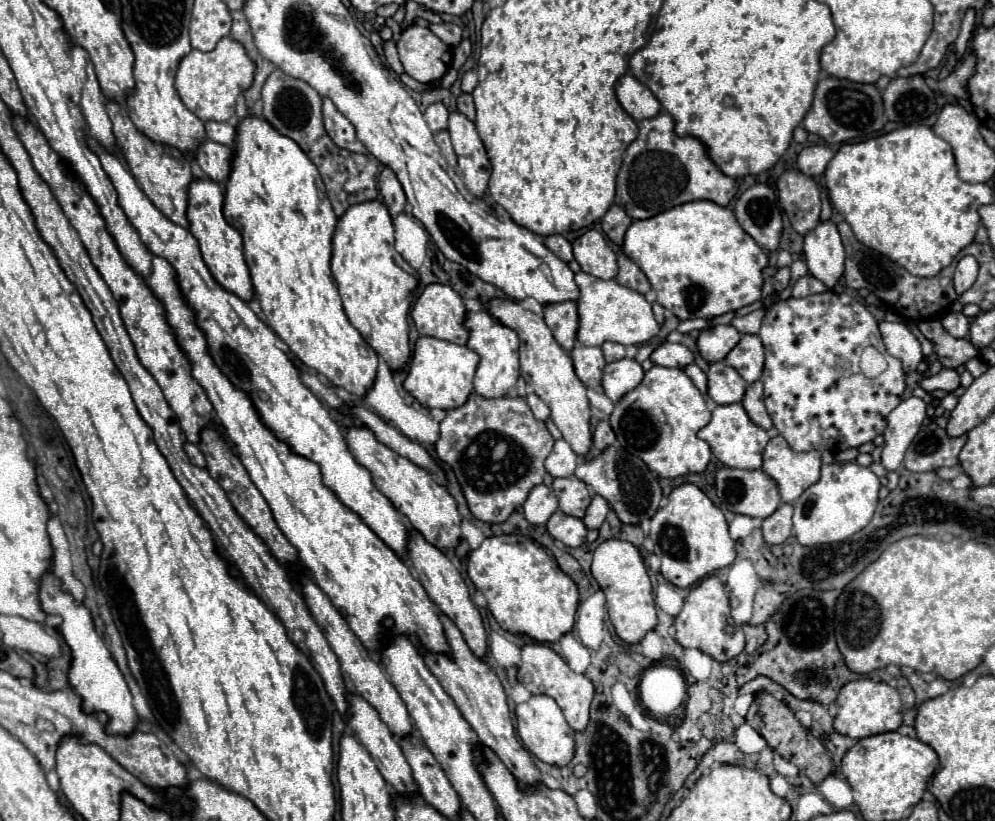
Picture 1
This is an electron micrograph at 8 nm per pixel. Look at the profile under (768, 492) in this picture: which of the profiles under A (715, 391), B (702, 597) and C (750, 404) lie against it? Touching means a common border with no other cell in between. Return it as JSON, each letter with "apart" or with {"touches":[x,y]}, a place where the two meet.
{"A":"apart","B":"apart","C":"apart"}

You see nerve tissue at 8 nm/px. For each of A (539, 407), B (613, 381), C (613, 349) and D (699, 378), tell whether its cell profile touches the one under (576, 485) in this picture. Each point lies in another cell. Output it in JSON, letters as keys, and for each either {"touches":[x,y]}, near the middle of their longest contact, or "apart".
{"A":"apart","B":"apart","C":"apart","D":"apart"}

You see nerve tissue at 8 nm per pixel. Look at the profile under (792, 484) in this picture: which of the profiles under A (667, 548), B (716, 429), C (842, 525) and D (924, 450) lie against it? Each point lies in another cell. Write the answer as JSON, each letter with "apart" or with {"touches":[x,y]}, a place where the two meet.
{"A":"apart","B":{"touches":[763,451]},"C":{"touches":[809,486]},"D":"apart"}

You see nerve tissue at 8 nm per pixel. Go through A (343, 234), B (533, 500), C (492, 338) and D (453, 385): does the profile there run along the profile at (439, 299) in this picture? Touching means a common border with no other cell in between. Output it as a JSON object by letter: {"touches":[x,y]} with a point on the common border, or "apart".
{"A":{"touches":[410,313]},"B":"apart","C":{"touches":[467,328]},"D":{"touches":[443,339]}}

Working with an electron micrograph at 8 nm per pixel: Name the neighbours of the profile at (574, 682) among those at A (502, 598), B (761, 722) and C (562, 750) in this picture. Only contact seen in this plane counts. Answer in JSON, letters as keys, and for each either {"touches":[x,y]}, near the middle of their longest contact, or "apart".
{"A":{"touches":[539,642]},"B":"apart","C":{"touches":[559,708]}}

